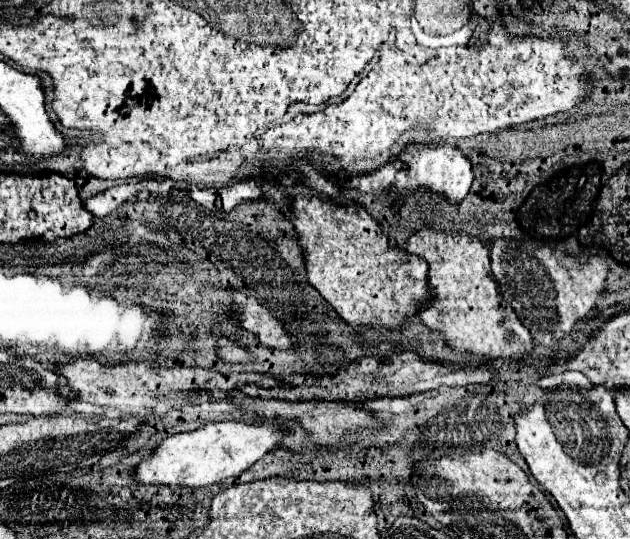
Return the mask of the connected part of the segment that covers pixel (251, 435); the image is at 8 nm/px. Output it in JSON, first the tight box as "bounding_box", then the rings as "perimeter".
{"bounding_box":[132,421,278,487],"perimeter":[[[242,421],[208,423],[196,431],[174,433],[162,439],[156,449],[146,455],[132,471],[132,479],[142,485],[168,485],[168,487],[208,487],[228,477],[238,477],[252,467],[260,457],[272,451],[278,443],[278,427],[248,425]]]}

